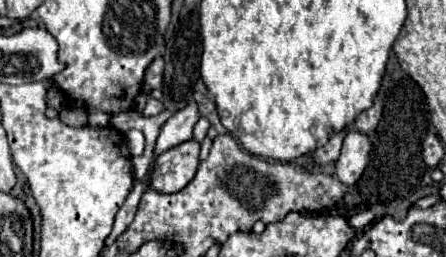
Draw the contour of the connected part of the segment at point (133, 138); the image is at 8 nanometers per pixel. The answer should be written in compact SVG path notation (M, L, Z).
M129 130L129 132L125 134L125 138L127 138L129 152L131 152L133 156L143 154L143 148L145 148L145 136L143 136L141 130Z

